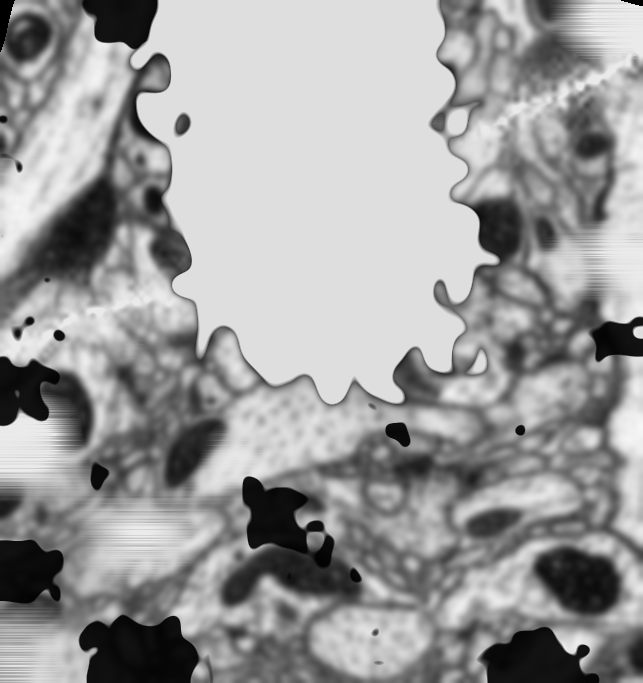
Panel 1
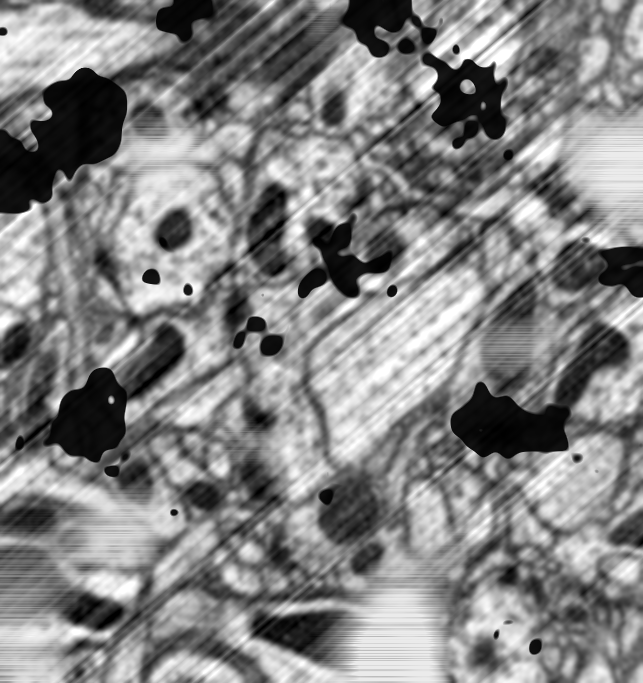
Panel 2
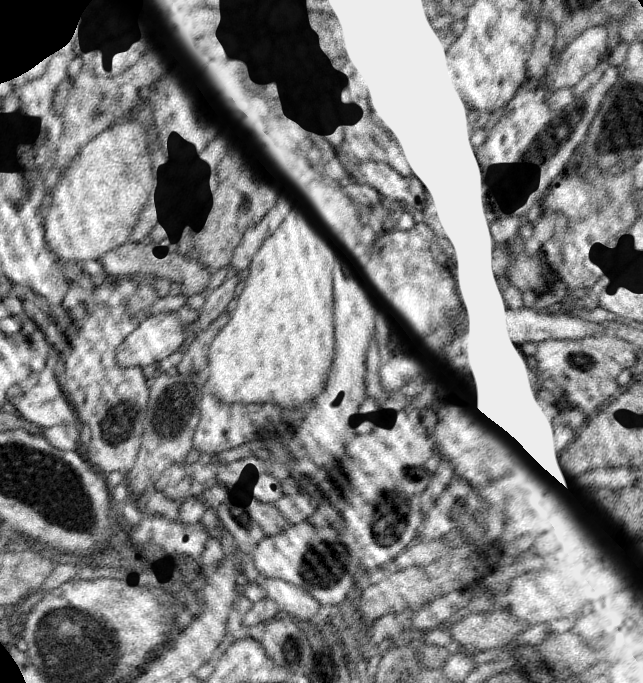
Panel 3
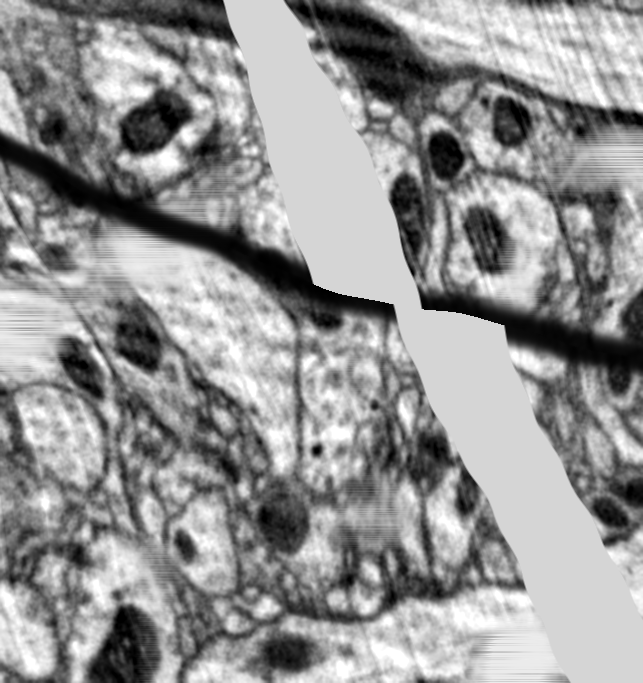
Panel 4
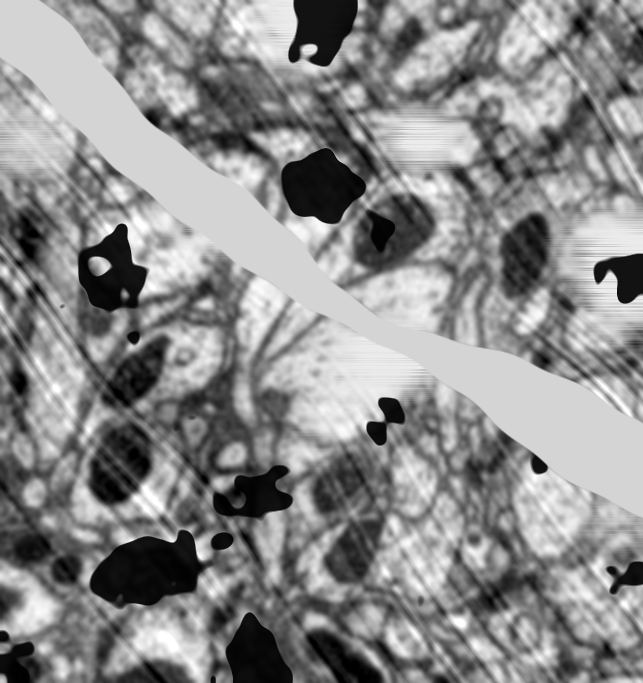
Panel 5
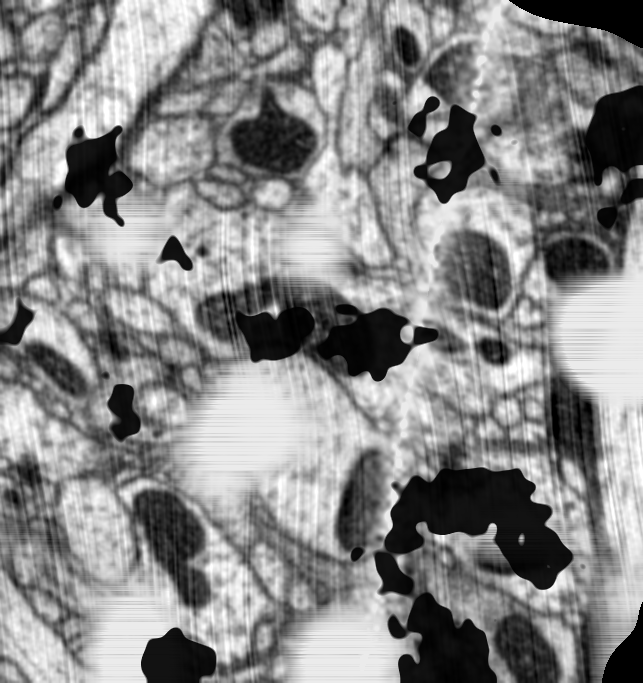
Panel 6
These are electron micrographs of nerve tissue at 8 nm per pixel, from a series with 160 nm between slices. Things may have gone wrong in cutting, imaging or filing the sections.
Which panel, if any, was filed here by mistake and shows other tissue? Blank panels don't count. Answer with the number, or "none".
none

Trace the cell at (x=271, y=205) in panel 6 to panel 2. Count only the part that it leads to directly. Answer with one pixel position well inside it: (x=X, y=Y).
(x=218, y=462)

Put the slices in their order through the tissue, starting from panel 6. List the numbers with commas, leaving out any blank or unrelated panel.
6, 1, 4, 2, 3, 5

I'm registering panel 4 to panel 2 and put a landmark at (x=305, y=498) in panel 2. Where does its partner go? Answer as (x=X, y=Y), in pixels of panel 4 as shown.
(x=327, y=481)

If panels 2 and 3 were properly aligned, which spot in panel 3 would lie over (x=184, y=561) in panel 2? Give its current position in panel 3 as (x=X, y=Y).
(x=221, y=575)

